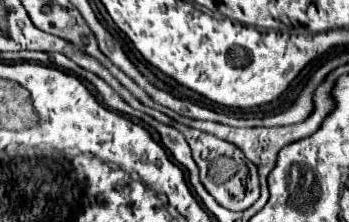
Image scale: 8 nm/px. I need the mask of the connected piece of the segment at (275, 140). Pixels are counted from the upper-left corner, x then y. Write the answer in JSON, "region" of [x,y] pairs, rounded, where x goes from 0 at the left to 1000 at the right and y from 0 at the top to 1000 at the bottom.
{"region":[[[398,419],[398,428],[387,428],[387,437],[393,437],[404,464],[427,473],[427,482],[461,491],[473,518],[484,518],[490,536],[501,536],[501,545],[513,545],[513,554],[524,554],[524,563],[542,563],[542,572],[553,572],[553,581],[570,581],[570,590],[587,590],[587,599],[622,608],[628,626],[656,635],[659,644],[668,644],[668,653],[691,662],[691,680],[708,698],[708,716],[719,716],[725,734],[736,734],[736,752],[742,752],[742,797],[754,797],[754,833],[759,833],[759,842],[765,842],[765,788],[777,779],[777,761],[782,761],[782,752],[788,752],[788,734],[794,734],[794,689],[799,689],[817,653],[828,653],[828,644],[840,644],[840,635],[857,635],[857,626],[874,626],[874,617],[897,608],[903,590],[914,590],[920,554],[931,545],[931,527],[937,527],[937,518],[948,509],[948,491],[954,491],[954,446],[948,446],[948,437],[903,437],[903,500],[897,500],[897,509],[891,509],[891,527],[880,527],[868,554],[828,563],[828,572],[679,577],[610,545],[559,545],[559,536],[519,527],[519,518],[507,518],[501,500],[473,491],[473,482],[461,482],[456,464],[444,464],[433,437],[421,437],[421,419]]]}

